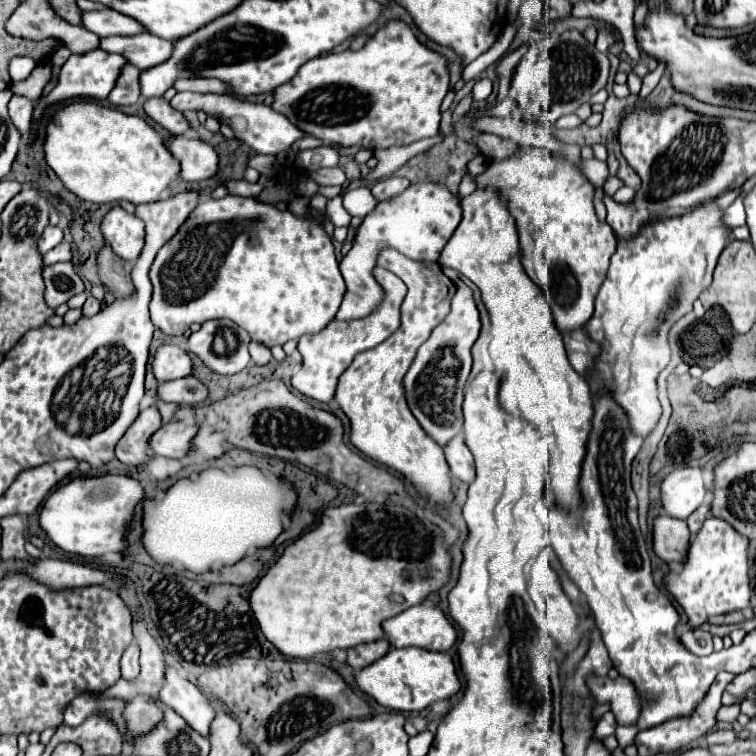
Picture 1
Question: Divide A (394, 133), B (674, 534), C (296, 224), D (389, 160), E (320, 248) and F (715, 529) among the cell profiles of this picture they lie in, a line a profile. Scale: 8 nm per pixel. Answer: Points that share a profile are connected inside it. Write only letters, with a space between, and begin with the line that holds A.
A
B
C E
D
F

